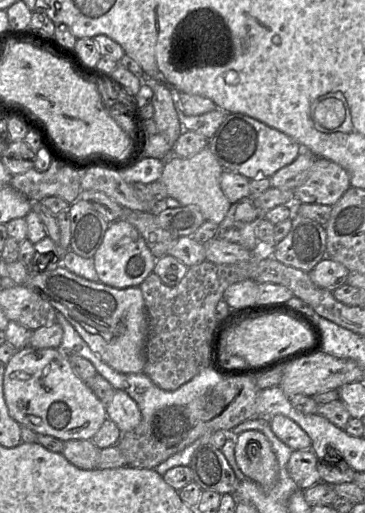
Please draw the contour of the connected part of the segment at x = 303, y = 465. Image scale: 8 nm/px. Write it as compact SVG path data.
M311 449L294 450L291 453L287 470L298 488L305 490L321 481L318 472L319 461Z

